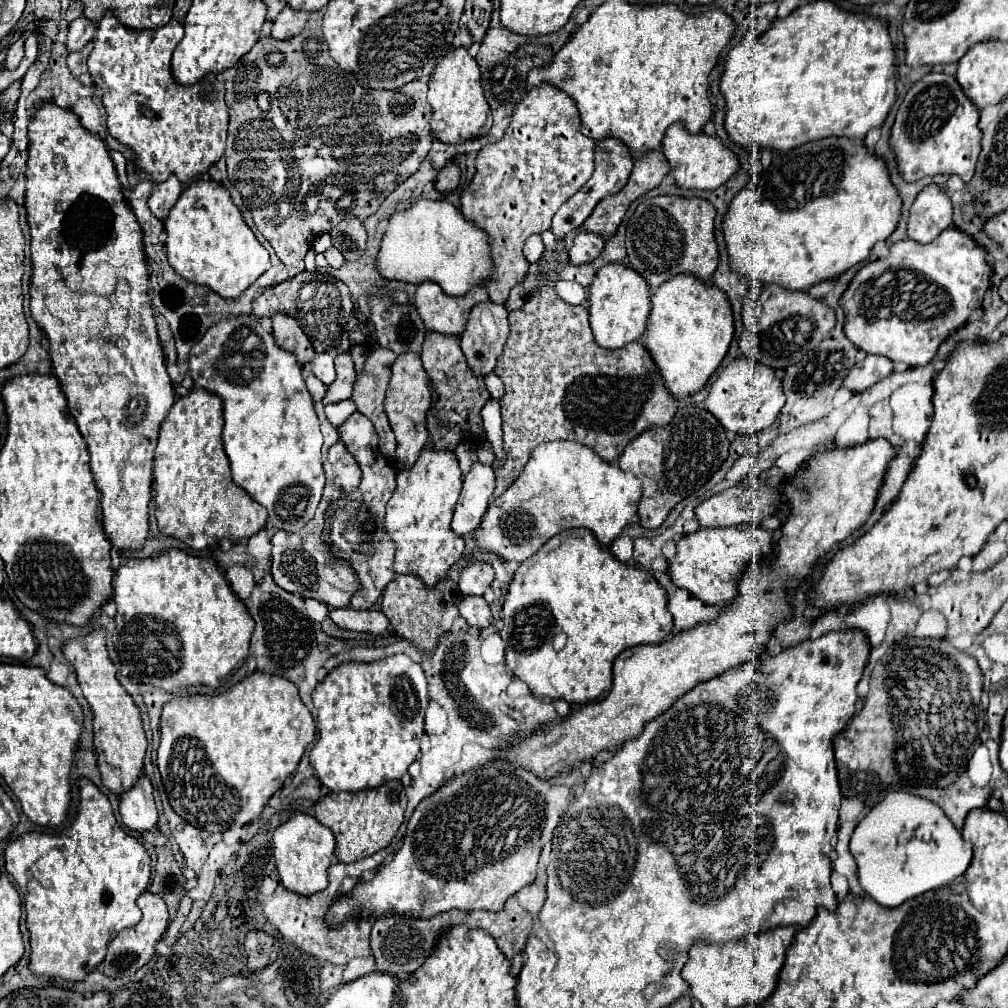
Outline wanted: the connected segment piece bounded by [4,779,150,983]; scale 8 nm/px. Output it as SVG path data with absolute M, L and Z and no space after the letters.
M88 779L80 781L78 817L62 833L26 833L6 845L6 871L20 885L24 907L28 913L26 925L30 931L30 965L36 977L64 979L70 983L82 981L106 957L108 943L122 931L140 921L136 899L146 891L150 879L150 857L142 843L120 829L108 797Z

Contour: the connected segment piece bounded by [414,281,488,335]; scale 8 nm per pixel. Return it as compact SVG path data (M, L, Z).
M434 281L420 283L414 295L414 305L418 307L426 329L444 335L460 335L468 321L470 309L480 301L488 301L488 293L480 287L470 289L470 293L462 297L450 297Z

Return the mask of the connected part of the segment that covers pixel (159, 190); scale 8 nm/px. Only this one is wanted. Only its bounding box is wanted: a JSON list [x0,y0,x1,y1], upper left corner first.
[148,175,182,219]

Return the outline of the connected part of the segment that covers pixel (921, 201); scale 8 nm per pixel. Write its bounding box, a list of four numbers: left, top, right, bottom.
[908,185,952,243]

